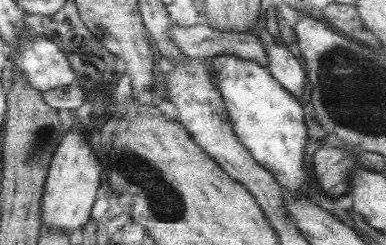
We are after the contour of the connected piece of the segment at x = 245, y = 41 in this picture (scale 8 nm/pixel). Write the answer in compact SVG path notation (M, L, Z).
M168 19L168 24L170 24L172 38L174 38L173 43L176 43L177 47L190 60L204 61L206 58L228 55L258 63L262 68L269 67L265 45L255 34L244 33L242 31L216 31L207 22L201 20L192 25L192 27L180 27L172 19Z

